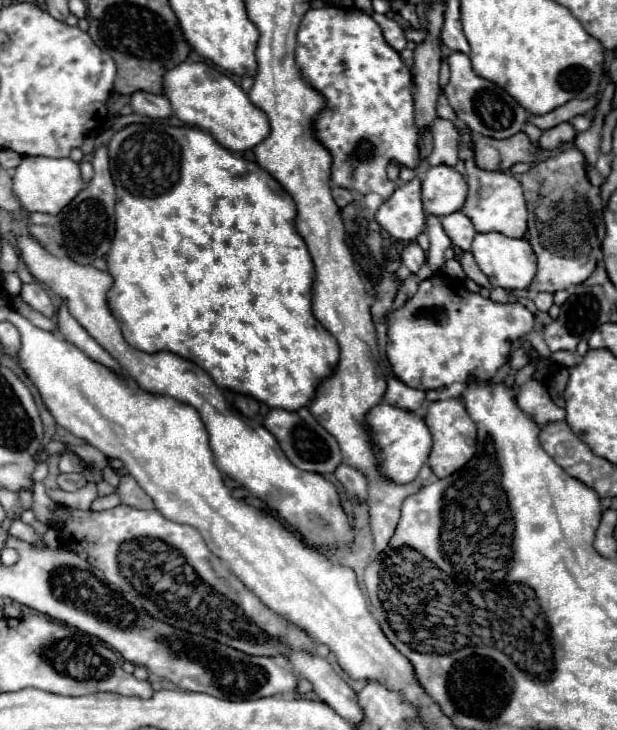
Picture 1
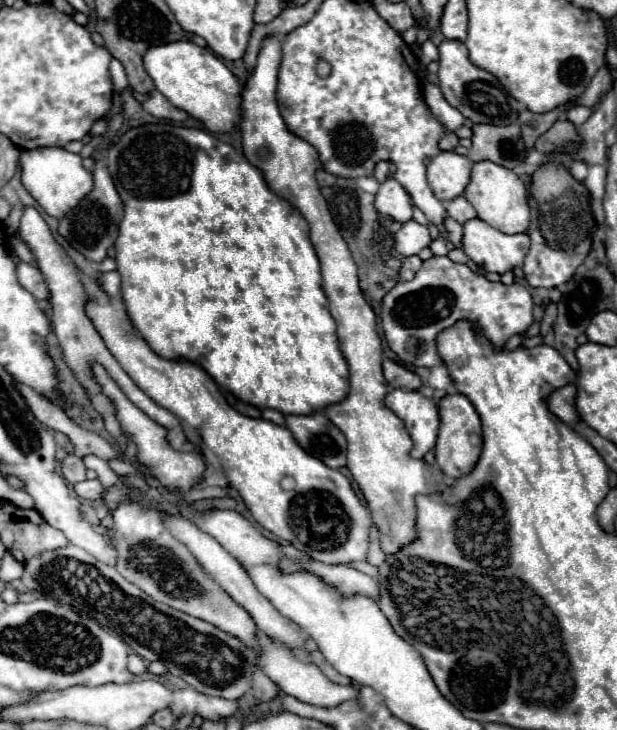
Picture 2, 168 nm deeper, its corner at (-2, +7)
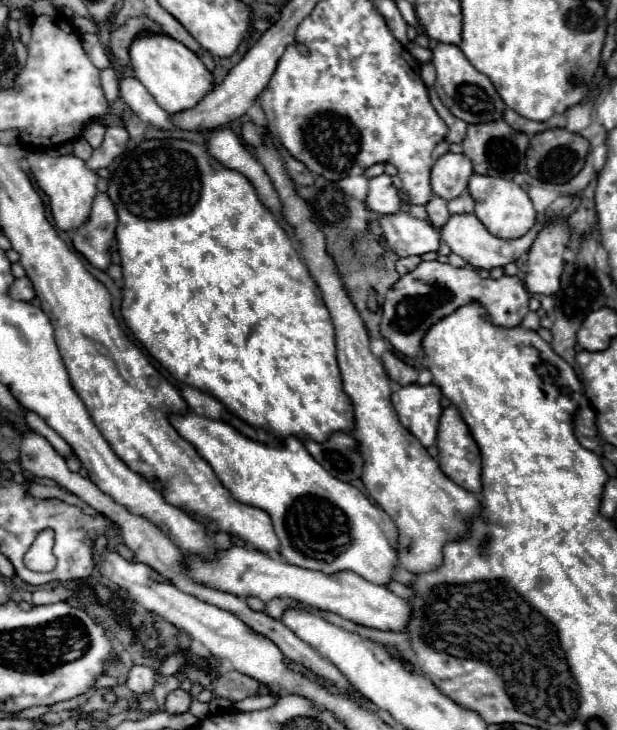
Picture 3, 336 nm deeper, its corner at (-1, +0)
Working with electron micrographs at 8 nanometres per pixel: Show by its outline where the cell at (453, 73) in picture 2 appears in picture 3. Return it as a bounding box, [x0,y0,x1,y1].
[432,43,506,123]

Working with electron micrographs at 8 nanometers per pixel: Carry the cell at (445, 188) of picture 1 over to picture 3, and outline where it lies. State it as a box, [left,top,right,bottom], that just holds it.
[432,153,472,201]

